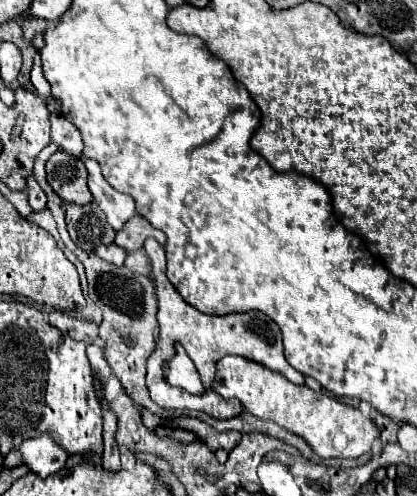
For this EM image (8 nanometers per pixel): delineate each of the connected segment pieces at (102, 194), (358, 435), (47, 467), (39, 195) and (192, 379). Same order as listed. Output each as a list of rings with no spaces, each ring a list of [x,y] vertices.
[[[83,160],[89,172],[89,190],[93,194],[93,200],[97,200],[99,208],[105,212],[107,222],[115,232],[123,228],[123,224],[133,218],[135,212],[135,200],[123,192],[115,192],[111,184],[107,184],[105,176],[101,174],[101,168],[95,160]]]
[[[225,356],[217,362],[217,374],[211,388],[223,398],[237,398],[245,412],[263,420],[273,420],[281,428],[301,436],[319,458],[359,458],[371,452],[373,442],[379,438],[377,426],[359,408],[317,394],[305,384],[295,386],[279,372],[239,356]]]
[[[49,436],[25,440],[19,452],[23,456],[23,462],[29,466],[29,470],[37,472],[39,478],[47,478],[59,472],[67,462],[65,450],[59,448]]]
[[[29,176],[29,178],[27,178],[27,194],[29,194],[29,204],[31,204],[31,208],[33,208],[35,212],[39,212],[39,210],[43,210],[43,208],[45,208],[47,198],[45,198],[45,194],[43,194],[41,186],[35,182],[35,178],[33,178],[33,176]]]
[[[175,344],[175,356],[163,364],[163,372],[169,386],[183,388],[189,394],[205,392],[205,386],[201,384],[201,376],[193,360],[187,356],[187,352],[183,352],[181,344]]]

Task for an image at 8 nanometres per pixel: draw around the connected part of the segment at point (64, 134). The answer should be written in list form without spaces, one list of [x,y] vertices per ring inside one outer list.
[[[51,114],[51,140],[59,146],[59,150],[75,158],[81,158],[81,152],[83,152],[81,134],[71,122],[63,120],[61,114]]]

